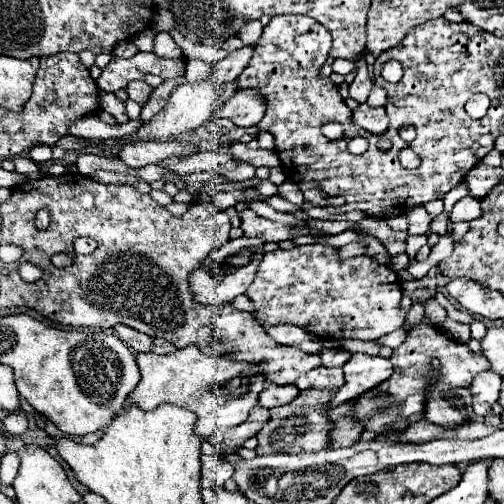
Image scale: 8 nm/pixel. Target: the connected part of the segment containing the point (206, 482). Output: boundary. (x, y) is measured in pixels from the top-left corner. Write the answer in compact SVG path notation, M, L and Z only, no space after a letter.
M202 456L202 488L208 486L224 486L224 482L232 476L232 464L218 456Z

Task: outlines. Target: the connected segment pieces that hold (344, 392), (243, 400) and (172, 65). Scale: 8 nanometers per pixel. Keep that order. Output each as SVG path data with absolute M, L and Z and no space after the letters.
M352 354L352 358L342 368L346 374L346 384L336 390L334 398L330 400L331 408L354 400L366 390L372 390L392 374L392 364L388 358L370 354Z
M186 346L166 356L156 354L138 354L138 366L142 380L130 392L128 404L136 404L142 410L154 410L162 402L182 406L196 412L196 434L208 438L212 434L226 432L228 428L242 424L248 412L256 406L258 394L266 388L266 374L262 374L262 364L244 364L236 362L232 356L216 358L206 356L200 348Z
M138 52L136 56L124 60L114 58L98 80L98 88L104 92L116 92L124 88L130 80L142 80L146 74L158 74L162 78L178 78L184 74L186 60L184 58L160 58L154 52Z

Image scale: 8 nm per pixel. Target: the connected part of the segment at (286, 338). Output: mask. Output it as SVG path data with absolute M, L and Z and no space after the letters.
M280 324L280 326L264 326L264 330L268 330L272 340L276 340L278 344L284 344L284 346L292 346L292 348L298 348L304 352L314 352L314 354L322 348L322 344L320 344L322 338L312 336L310 332L302 330L300 326Z

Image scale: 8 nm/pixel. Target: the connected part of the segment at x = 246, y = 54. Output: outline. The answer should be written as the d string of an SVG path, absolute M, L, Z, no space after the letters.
M244 44L240 50L230 52L224 60L220 60L218 64L214 64L210 78L214 80L216 86L224 84L224 82L232 82L240 76L240 72L248 66L248 60L252 58L254 46L252 44Z

